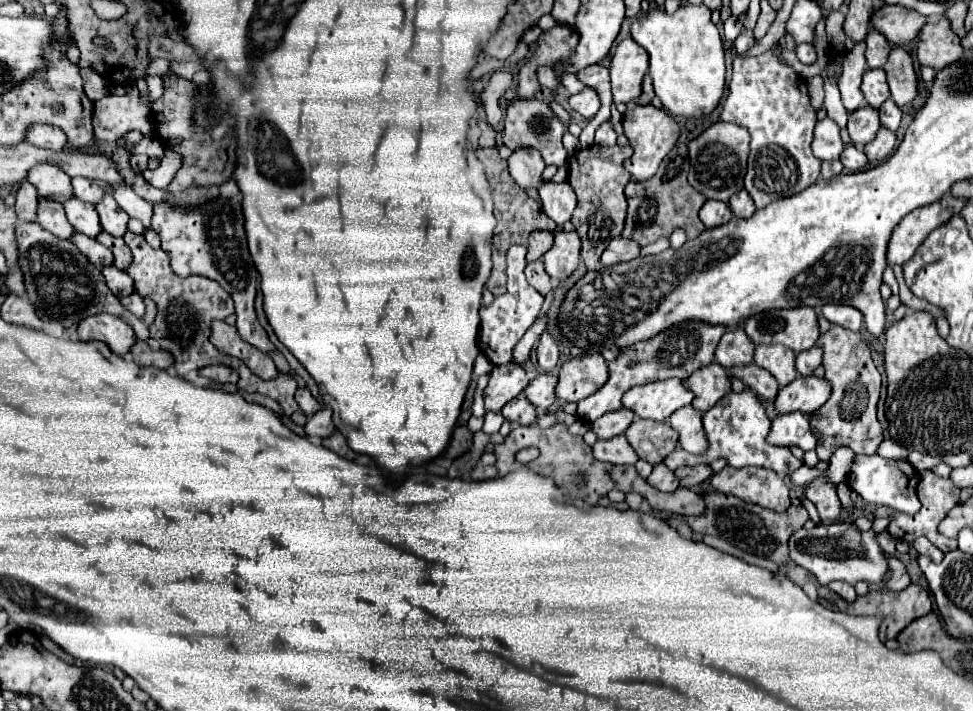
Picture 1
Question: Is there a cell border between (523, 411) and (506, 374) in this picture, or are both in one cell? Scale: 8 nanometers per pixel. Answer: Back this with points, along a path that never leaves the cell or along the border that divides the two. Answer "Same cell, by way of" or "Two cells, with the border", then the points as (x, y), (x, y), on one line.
Two cells, with the border (501, 412), (501, 409), (503, 409), (503, 407), (507, 403), (509, 403), (509, 401), (511, 401), (511, 399), (515, 399), (515, 397), (523, 395)

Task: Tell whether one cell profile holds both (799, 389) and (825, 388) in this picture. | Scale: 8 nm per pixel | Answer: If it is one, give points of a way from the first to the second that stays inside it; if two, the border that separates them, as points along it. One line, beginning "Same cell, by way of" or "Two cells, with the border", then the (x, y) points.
Same cell, by way of (805, 396)

